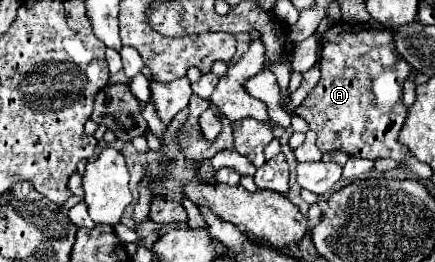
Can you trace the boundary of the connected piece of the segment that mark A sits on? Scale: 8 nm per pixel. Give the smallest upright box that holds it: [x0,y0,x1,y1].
[296,21,412,161]

